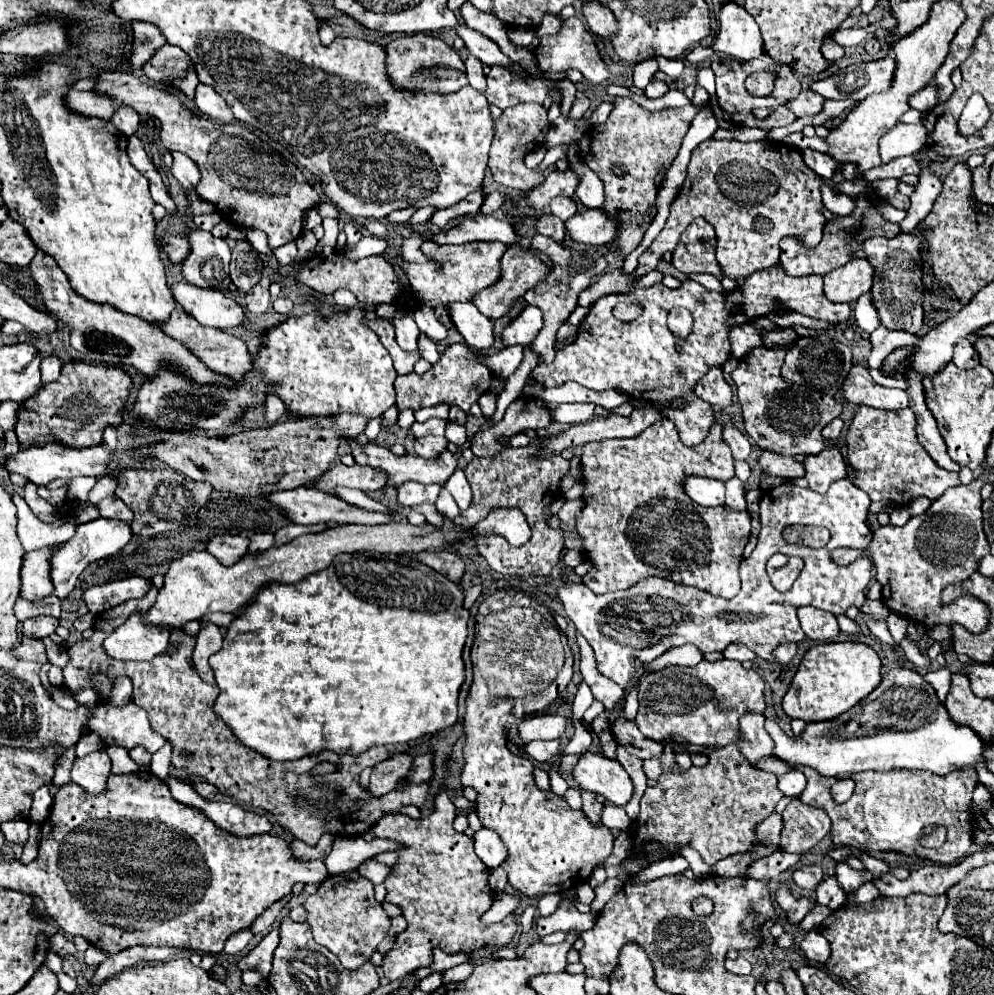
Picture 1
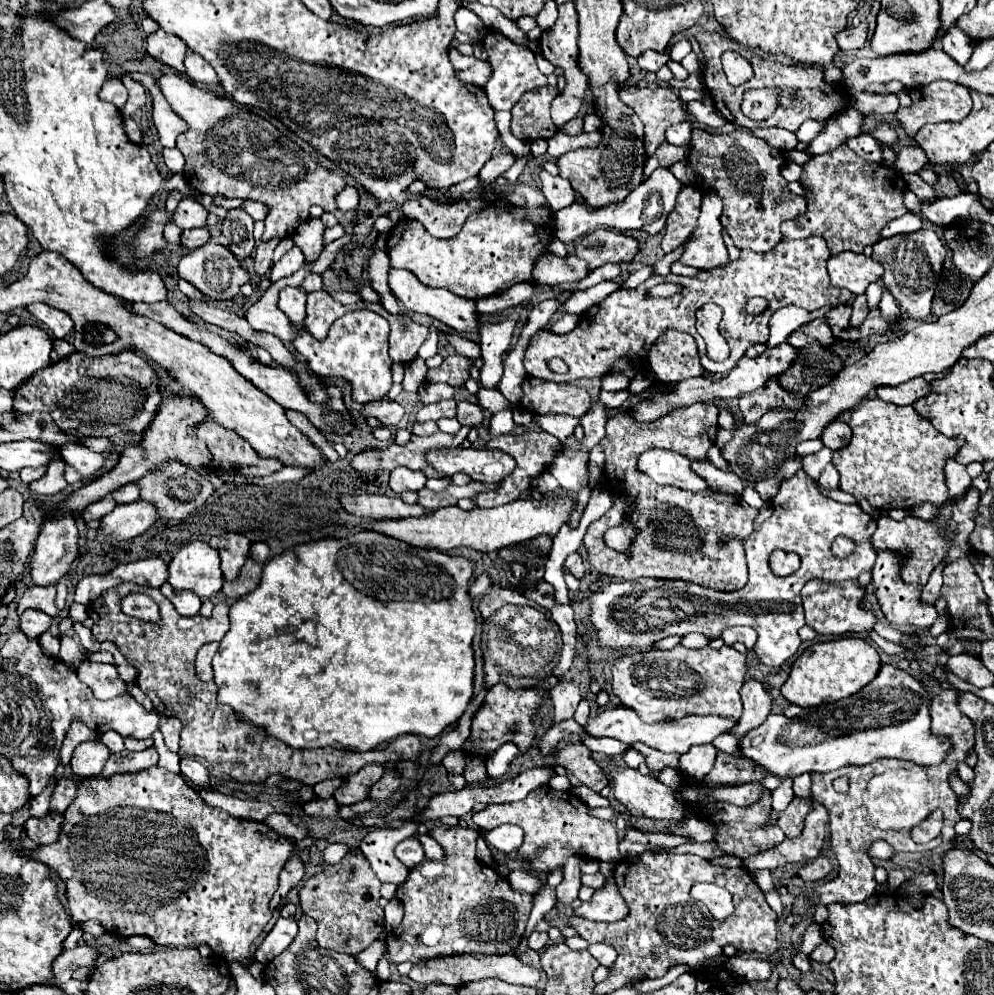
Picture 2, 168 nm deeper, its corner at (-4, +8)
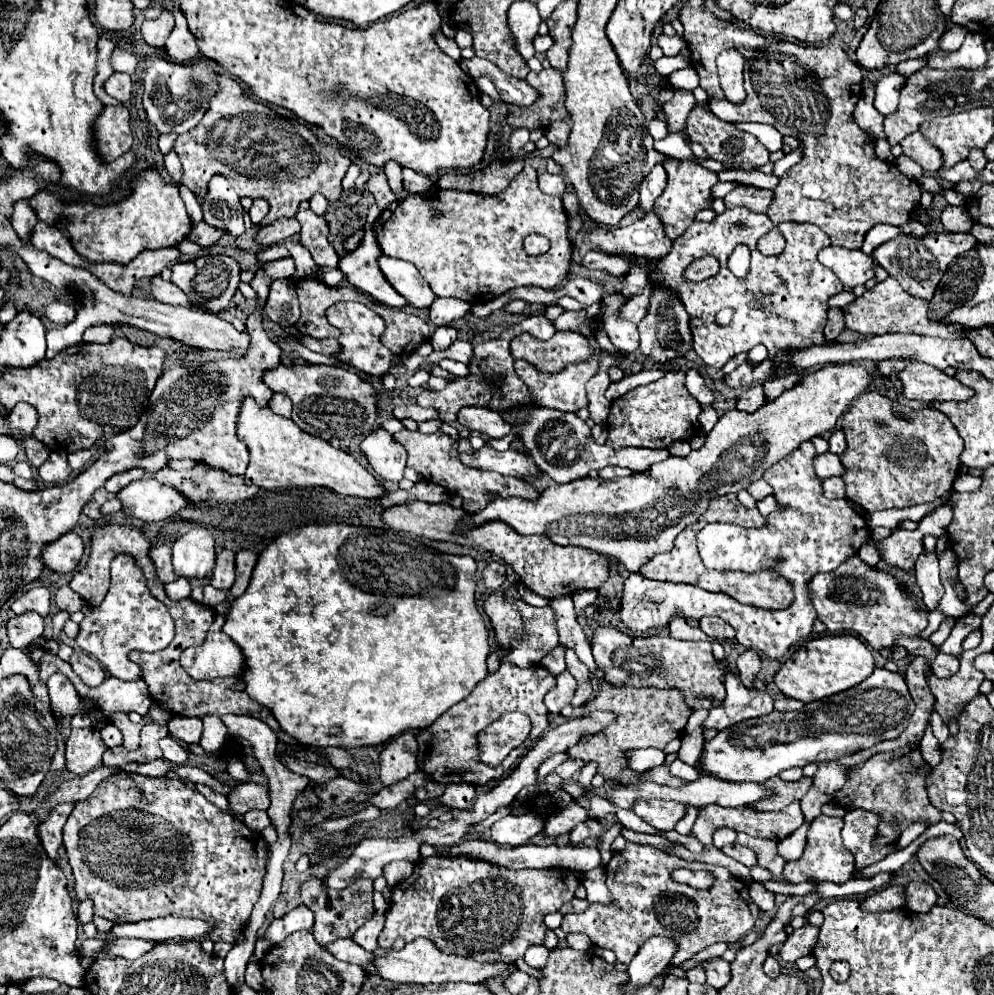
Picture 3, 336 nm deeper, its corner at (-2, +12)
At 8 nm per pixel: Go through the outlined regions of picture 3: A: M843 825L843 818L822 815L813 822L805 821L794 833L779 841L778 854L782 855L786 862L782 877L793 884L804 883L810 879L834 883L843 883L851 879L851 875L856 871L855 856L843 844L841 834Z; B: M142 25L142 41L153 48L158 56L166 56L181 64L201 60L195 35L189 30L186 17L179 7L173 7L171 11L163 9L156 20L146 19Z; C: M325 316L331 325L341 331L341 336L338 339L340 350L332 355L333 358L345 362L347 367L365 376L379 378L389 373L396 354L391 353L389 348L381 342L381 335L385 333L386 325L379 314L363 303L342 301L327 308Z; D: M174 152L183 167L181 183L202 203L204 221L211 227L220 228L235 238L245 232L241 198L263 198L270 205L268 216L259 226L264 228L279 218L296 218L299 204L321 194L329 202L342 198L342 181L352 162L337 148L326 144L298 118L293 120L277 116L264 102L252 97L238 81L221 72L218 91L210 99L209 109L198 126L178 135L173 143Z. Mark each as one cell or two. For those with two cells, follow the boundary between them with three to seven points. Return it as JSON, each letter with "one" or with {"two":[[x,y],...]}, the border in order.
{"A":{"two":[[810,823],[807,828],[806,841],[802,853],[797,859],[786,863]]},"B":{"two":[[170,11],[173,18],[173,26],[163,45],[165,55]]},"C":"one","D":{"two":[[240,199],[229,183],[221,175],[217,174],[209,182],[207,193],[201,202]]}}

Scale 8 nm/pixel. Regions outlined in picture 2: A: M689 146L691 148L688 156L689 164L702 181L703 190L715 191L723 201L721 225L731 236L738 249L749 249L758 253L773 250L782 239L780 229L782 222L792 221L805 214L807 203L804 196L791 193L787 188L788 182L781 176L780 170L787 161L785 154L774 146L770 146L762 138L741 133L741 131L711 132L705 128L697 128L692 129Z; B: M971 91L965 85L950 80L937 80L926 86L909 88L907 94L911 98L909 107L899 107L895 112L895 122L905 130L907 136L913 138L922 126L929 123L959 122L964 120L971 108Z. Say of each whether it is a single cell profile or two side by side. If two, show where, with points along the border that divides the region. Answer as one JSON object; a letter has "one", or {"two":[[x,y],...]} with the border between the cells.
{"A":"one","B":"one"}

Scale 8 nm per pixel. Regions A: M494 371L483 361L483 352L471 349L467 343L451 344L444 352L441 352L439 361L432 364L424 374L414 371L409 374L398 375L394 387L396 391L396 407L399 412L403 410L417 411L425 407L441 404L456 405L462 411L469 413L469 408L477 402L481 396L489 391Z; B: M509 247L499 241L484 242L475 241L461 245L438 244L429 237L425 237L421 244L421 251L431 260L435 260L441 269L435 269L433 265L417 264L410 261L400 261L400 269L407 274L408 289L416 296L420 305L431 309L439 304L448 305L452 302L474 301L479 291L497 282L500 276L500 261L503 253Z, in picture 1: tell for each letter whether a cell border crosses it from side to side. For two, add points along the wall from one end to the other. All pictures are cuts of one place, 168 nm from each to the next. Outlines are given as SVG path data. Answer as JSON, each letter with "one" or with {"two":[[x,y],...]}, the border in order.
{"A":"one","B":"one"}

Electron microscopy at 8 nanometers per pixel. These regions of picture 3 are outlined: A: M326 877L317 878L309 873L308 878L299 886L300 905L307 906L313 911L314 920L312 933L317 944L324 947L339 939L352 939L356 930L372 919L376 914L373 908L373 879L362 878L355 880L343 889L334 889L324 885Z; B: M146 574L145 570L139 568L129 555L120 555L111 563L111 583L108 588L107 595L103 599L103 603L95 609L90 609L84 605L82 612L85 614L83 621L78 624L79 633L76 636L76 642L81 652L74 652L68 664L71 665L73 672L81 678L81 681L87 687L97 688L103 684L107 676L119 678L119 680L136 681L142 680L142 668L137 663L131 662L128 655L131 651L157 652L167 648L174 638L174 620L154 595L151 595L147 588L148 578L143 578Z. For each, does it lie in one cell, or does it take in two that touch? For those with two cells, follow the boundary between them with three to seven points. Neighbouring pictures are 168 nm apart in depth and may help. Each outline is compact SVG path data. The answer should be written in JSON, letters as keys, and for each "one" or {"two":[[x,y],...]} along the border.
{"A":"one","B":{"two":[[82,651],[84,650],[91,654],[103,667],[107,675]]}}

